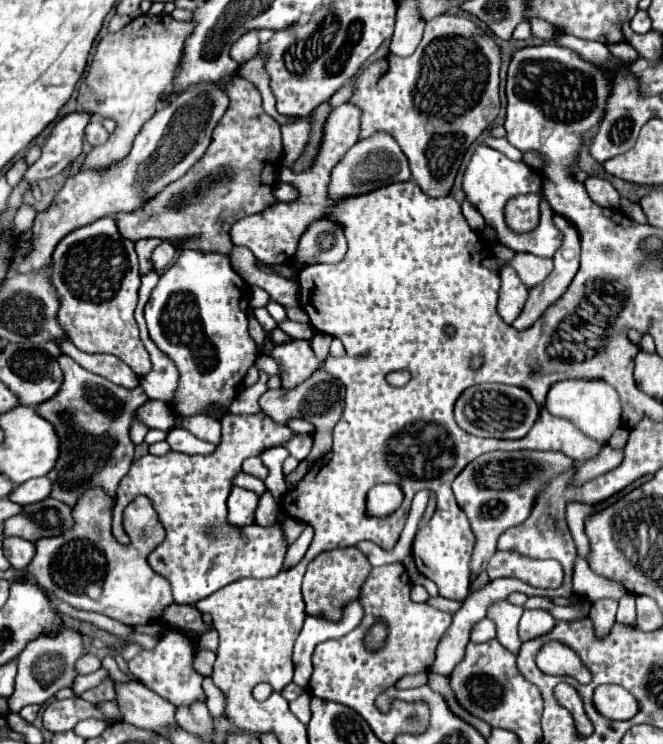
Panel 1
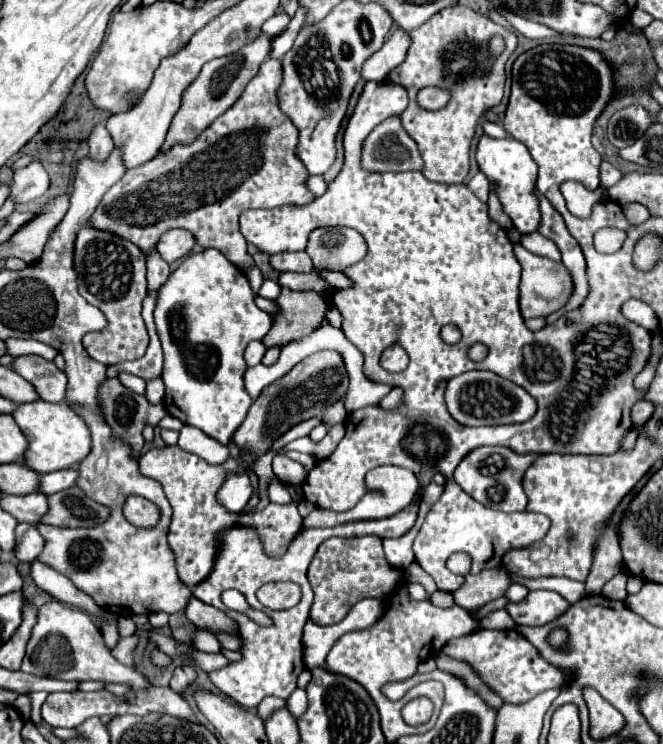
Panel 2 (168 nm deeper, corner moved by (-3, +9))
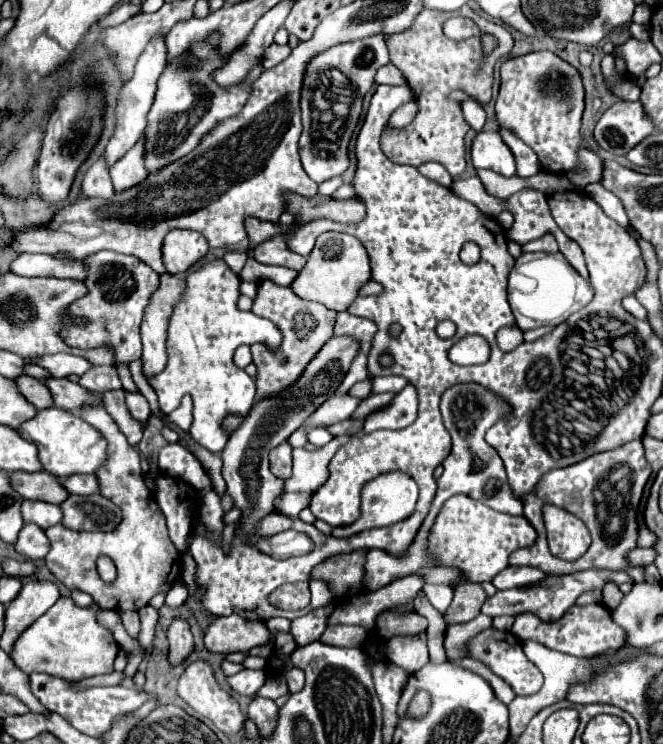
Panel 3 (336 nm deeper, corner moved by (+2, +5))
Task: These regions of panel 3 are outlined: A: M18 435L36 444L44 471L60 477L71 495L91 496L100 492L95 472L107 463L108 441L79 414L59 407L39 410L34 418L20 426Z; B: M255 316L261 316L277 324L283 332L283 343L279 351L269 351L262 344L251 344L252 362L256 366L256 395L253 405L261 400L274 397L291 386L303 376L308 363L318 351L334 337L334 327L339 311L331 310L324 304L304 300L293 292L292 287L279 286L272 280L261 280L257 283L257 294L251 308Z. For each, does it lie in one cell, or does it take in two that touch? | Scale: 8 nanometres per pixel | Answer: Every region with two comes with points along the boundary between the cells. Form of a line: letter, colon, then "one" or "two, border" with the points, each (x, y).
A: two, border (94, 474), (75, 473), (66, 476), (62, 480)
B: one

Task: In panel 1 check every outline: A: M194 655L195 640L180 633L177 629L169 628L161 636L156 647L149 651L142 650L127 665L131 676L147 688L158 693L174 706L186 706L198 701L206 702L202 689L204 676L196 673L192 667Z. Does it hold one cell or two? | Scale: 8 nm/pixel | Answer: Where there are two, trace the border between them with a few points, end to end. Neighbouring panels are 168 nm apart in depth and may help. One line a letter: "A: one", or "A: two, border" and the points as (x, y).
A: one

